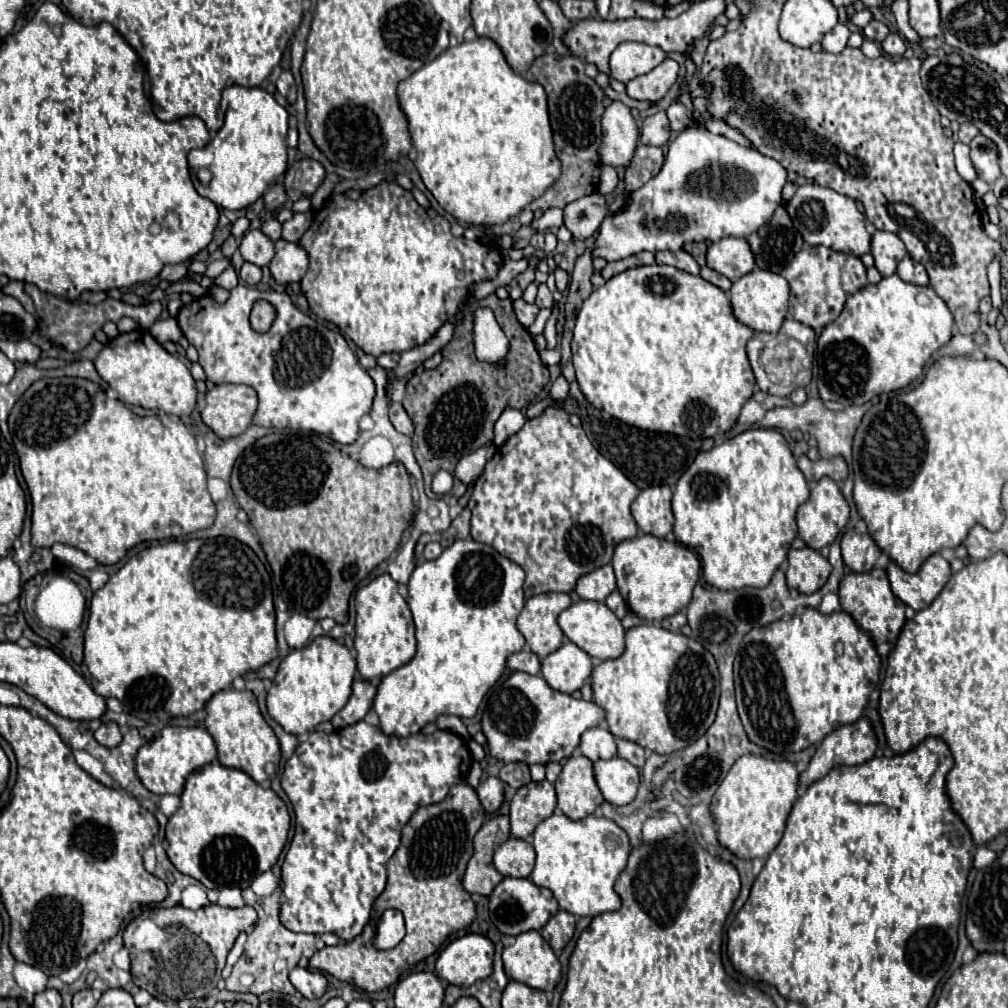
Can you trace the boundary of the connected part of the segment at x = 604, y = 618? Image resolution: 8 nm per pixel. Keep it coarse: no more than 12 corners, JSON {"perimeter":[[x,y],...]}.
{"perimeter":[[579,600],[559,626],[589,656],[625,650],[621,620],[605,602]]}

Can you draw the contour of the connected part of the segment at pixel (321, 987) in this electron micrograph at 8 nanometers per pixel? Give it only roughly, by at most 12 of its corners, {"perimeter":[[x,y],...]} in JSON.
{"perimeter":[[295,966],[289,980],[309,1000],[321,998],[327,978]]}

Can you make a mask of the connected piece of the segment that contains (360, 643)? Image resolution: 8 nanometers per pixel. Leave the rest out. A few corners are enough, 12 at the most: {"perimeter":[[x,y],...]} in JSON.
{"perimeter":[[381,574],[355,596],[357,670],[379,682],[415,654],[397,582]]}

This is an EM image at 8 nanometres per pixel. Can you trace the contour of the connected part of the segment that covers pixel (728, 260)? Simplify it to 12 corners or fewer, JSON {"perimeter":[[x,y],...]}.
{"perimeter":[[745,238],[709,246],[707,264],[735,282],[755,268]]}

